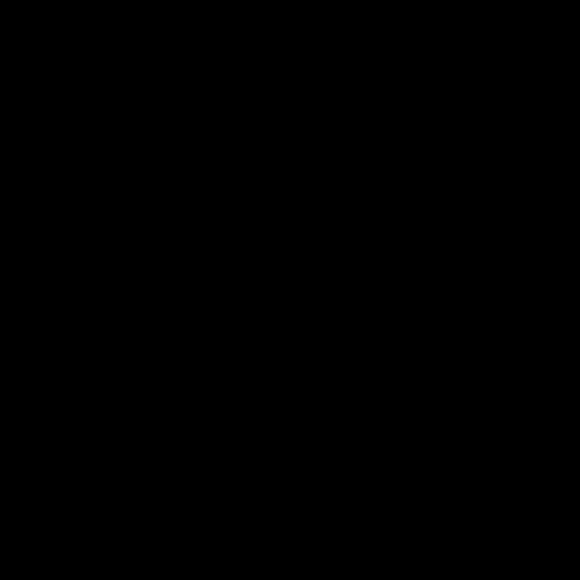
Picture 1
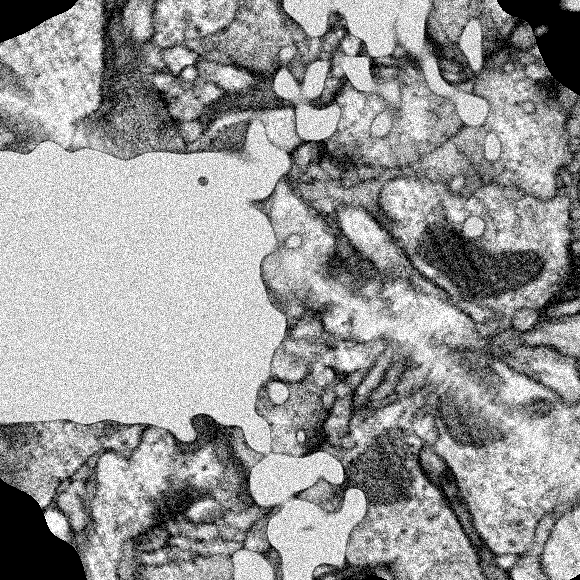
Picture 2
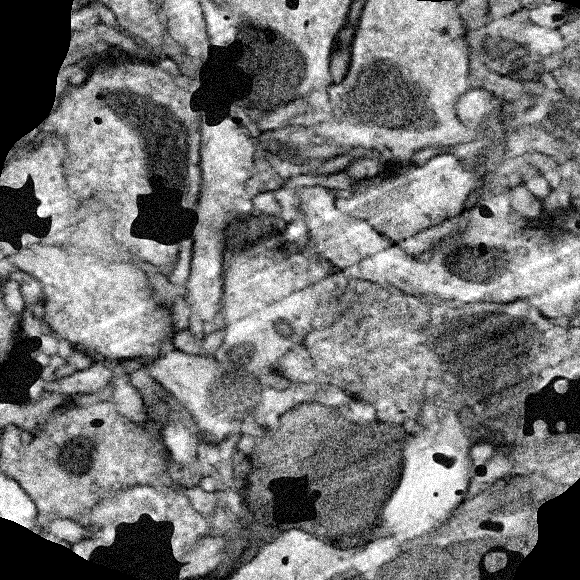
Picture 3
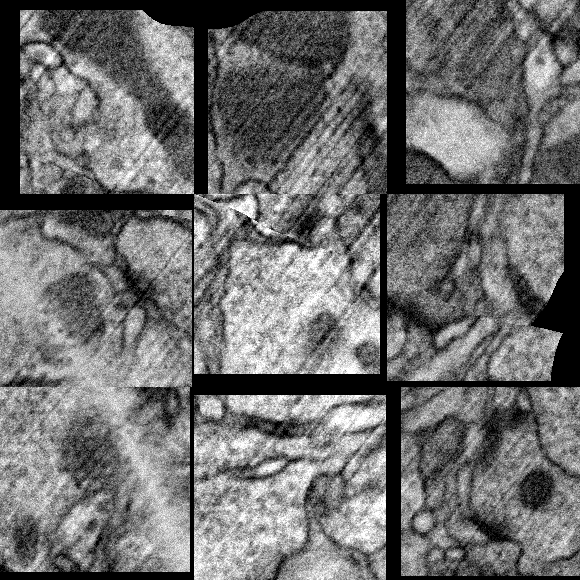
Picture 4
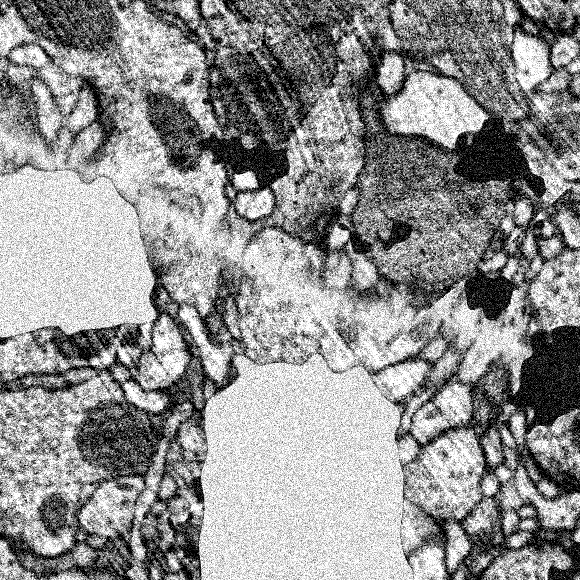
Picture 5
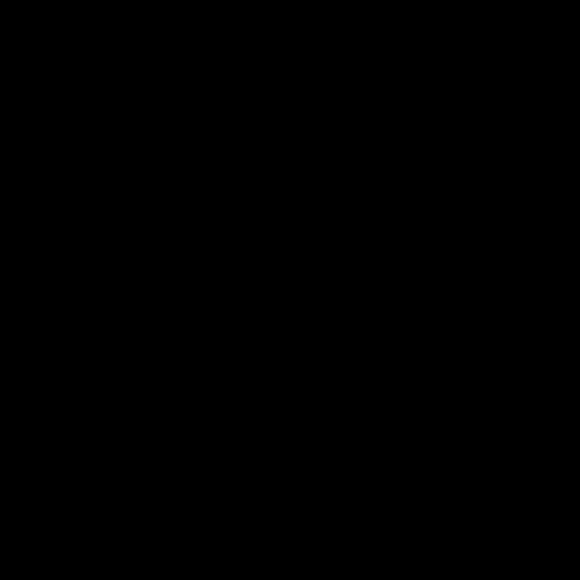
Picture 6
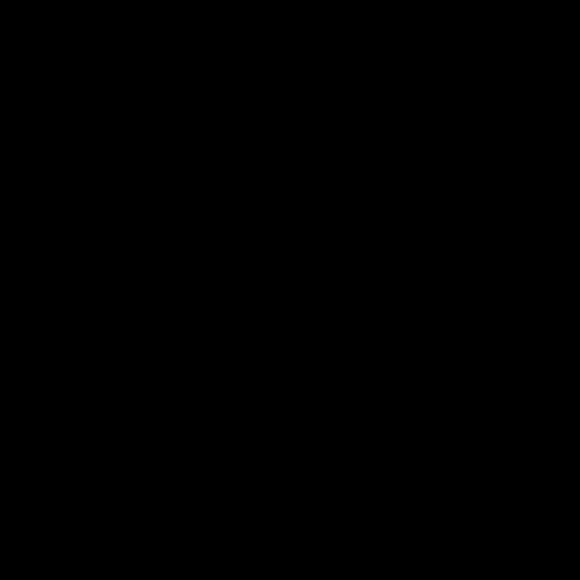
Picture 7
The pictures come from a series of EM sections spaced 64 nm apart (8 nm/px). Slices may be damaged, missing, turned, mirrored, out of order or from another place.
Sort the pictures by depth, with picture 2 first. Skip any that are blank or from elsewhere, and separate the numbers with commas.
2, 3, 5, 4

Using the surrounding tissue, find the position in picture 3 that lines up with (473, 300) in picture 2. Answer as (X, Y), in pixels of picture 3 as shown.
(186, 121)

